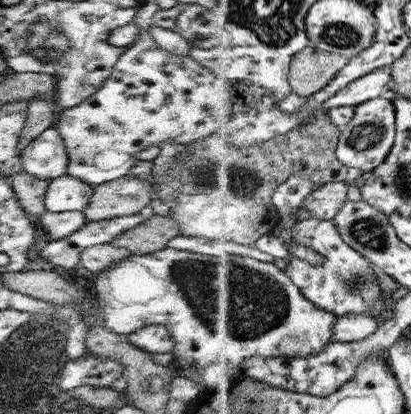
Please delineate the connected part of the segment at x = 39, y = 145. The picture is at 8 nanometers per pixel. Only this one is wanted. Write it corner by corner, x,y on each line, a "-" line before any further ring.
55,126
42,131
20,152
23,170
34,178
51,180
67,174
68,155
64,139

